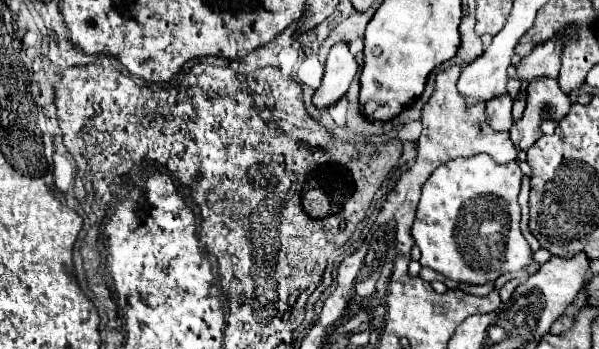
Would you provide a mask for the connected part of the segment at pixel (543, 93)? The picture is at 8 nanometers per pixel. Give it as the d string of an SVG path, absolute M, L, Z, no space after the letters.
M535 78L527 86L527 108L523 118L513 122L509 134L517 150L527 150L543 134L553 134L557 122L571 110L569 96L559 88L557 78Z

